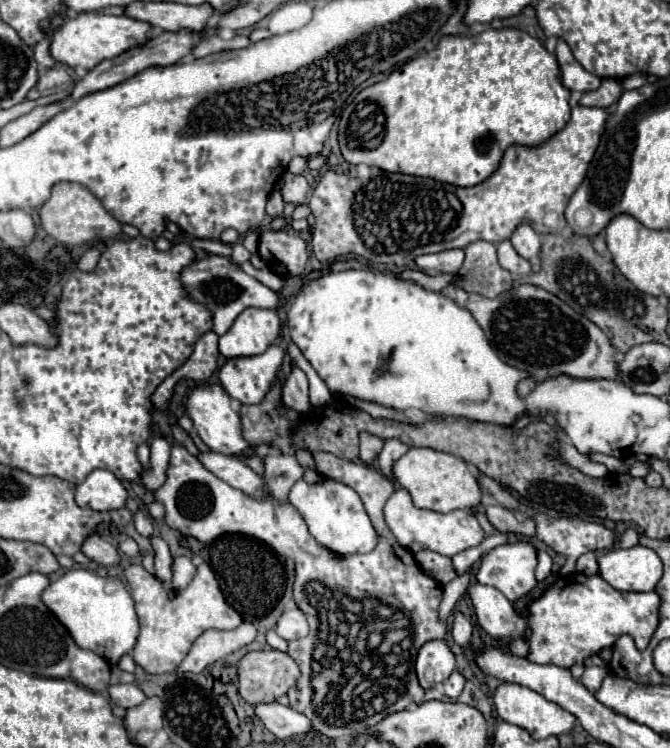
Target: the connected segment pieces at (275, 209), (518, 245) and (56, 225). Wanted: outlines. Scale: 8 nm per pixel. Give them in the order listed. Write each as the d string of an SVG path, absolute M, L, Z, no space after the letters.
M274 190L268 198L268 206L266 206L266 212L276 218L276 216L282 216L282 210L284 210L284 198L280 194L280 190Z
M520 224L514 230L510 242L512 242L514 250L526 260L530 260L530 258L540 254L540 236L528 224Z
M58 182L52 186L52 196L40 208L40 222L48 236L56 238L64 246L76 246L82 242L110 240L120 234L120 222L102 206L102 202L82 184Z

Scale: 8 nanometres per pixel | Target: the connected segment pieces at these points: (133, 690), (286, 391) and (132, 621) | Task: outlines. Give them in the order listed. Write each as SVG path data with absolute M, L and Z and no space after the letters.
M116 684L116 686L110 686L110 698L116 706L120 708L134 708L134 706L140 706L146 696L144 692L136 686L136 684Z
M292 362L292 370L286 376L284 388L282 388L282 402L288 408L294 408L296 412L304 414L312 408L310 400L308 400L308 380L304 370L300 370L294 362Z
M74 568L44 588L42 602L70 632L78 648L92 650L94 654L106 658L110 664L116 664L136 644L138 618L134 600L118 578L102 578L90 570Z

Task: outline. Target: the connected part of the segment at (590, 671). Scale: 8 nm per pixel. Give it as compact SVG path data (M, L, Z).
M588 666L588 668L584 668L584 674L580 676L580 684L584 684L592 694L596 694L600 690L604 678L606 678L606 668Z

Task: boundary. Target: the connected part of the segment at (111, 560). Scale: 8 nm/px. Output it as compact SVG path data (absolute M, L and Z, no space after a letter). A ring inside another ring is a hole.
M92 534L92 536L84 542L82 552L84 552L88 558L92 558L94 562L104 564L104 566L116 566L116 564L120 564L120 554L118 554L118 550L116 550L112 544L104 542L98 534Z

